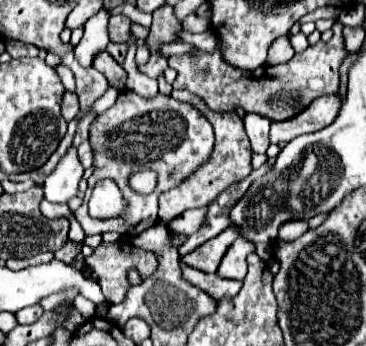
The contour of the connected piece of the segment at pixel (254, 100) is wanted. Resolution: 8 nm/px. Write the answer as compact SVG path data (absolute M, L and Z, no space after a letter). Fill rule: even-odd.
M334 22L334 36L330 42L318 42L316 46L308 46L304 52L296 54L290 62L280 66L262 66L254 72L238 70L222 62L220 52L206 54L202 50L194 50L184 56L170 56L168 64L178 72L174 80L174 88L186 88L196 92L212 110L230 112L236 106L244 112L266 114L272 122L292 118L300 110L306 108L314 98L324 94L336 94L340 84L340 64L350 54L344 46L342 24Z

